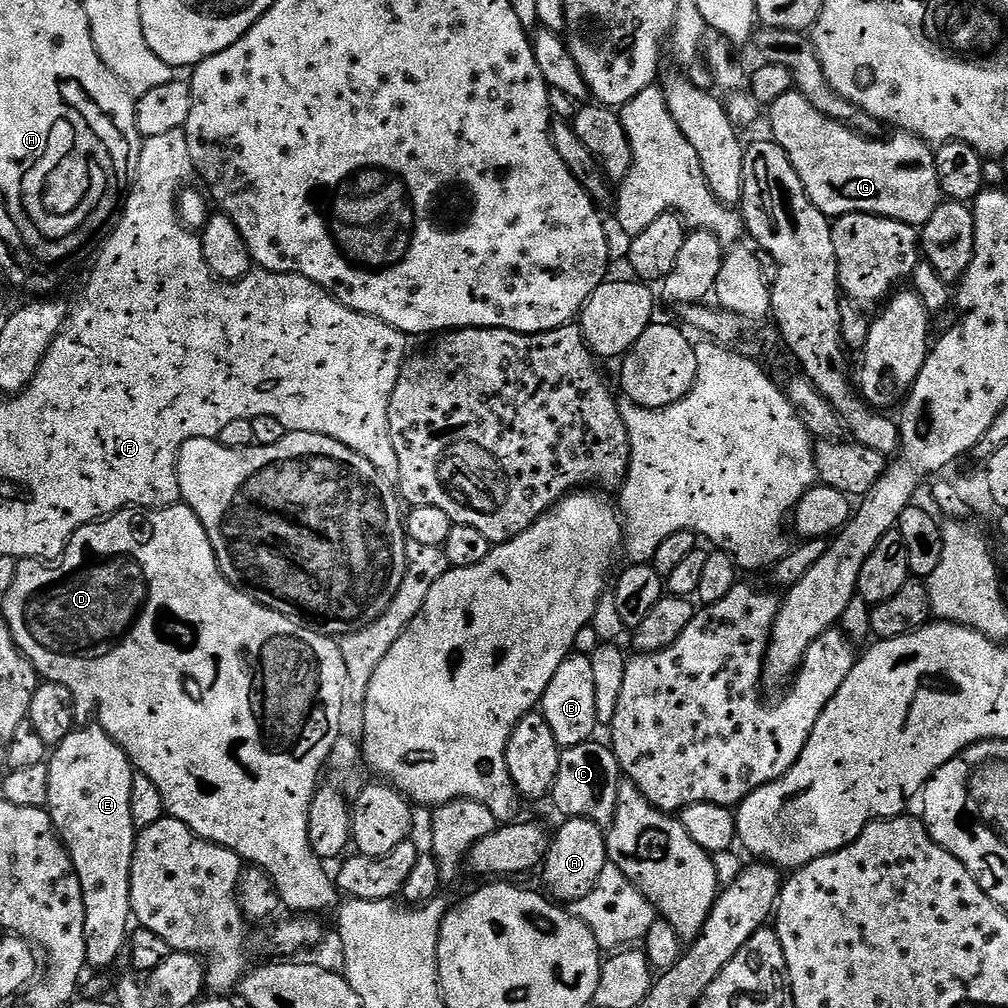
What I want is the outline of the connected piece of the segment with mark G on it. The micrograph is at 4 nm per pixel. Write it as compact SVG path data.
M790 91L782 94L782 98L778 98L770 105L768 120L772 123L772 132L770 132L771 139L776 141L777 146L784 151L790 158L790 162L794 166L794 170L798 174L798 178L802 178L802 186L806 190L806 194L814 202L814 206L818 206L818 210L824 213L829 218L839 218L841 216L848 216L852 212L869 212L871 216L885 216L891 220L901 220L913 226L923 226L930 218L930 214L934 214L934 210L938 210L938 206L942 202L940 194L940 187L938 186L938 170L936 169L936 154L935 151L924 141L918 139L916 136L907 134L895 134L889 140L876 140L880 138L869 138L860 135L859 132L852 131L847 123L839 120L831 120L822 114L812 105L809 100L798 91Z

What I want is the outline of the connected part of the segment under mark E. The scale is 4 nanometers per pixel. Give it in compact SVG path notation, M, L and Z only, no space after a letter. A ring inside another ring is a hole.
M98 726L77 727L69 736L51 749L47 761L50 770L50 798L47 813L56 827L64 848L74 862L78 882L82 886L82 898L86 910L86 958L87 967L108 968L120 955L125 955L130 944L130 927L134 917L130 902L130 870L134 858L134 846L138 830L134 818L130 818L130 786L133 766L123 750Z

